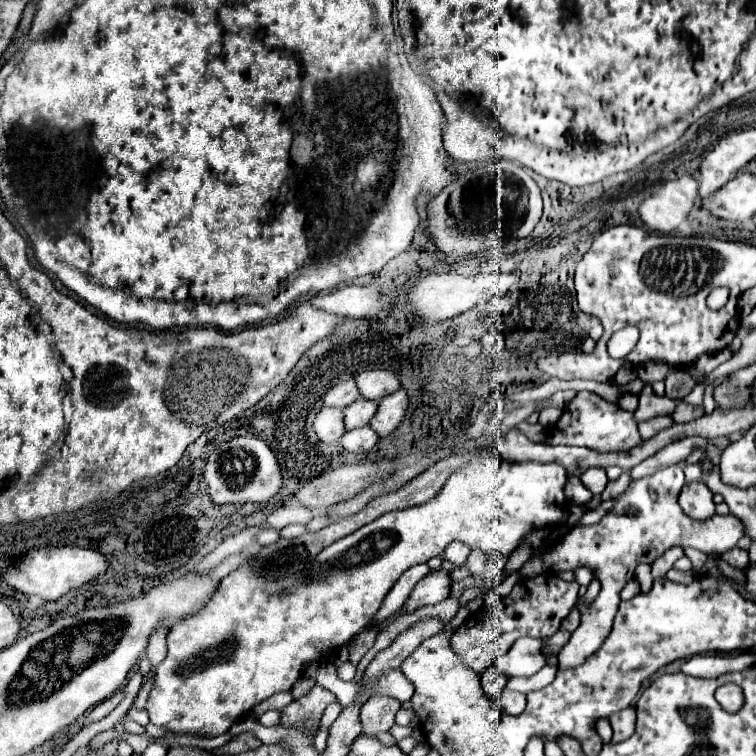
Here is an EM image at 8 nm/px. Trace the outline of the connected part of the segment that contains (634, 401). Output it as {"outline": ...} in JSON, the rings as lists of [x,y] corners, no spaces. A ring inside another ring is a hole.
{"outline":[[[622,394],[618,400],[618,405],[624,410],[634,412],[638,407],[638,395],[636,394]]]}

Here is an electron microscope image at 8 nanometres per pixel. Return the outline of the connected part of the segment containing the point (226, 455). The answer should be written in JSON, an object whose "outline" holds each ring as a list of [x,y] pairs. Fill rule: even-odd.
{"outline":[[[236,436],[226,444],[220,444],[204,466],[204,480],[208,486],[208,494],[214,504],[234,504],[234,502],[266,502],[270,500],[280,484],[282,474],[280,466],[276,462],[274,452],[268,448],[268,444],[260,438],[242,438]],[[248,462],[262,462],[262,464],[248,464]]]}

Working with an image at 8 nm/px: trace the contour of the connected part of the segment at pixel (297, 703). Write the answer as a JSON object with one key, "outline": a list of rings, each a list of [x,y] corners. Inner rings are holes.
{"outline":[[[314,686],[306,696],[290,702],[280,714],[280,726],[288,726],[288,728],[306,728],[306,732],[310,736],[316,734],[318,726],[320,726],[320,718],[322,712],[326,710],[326,706],[338,702],[336,696],[332,692],[328,692],[322,686]]]}

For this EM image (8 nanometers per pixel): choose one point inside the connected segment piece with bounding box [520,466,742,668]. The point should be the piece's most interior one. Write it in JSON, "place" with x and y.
{"place":[647,521]}

